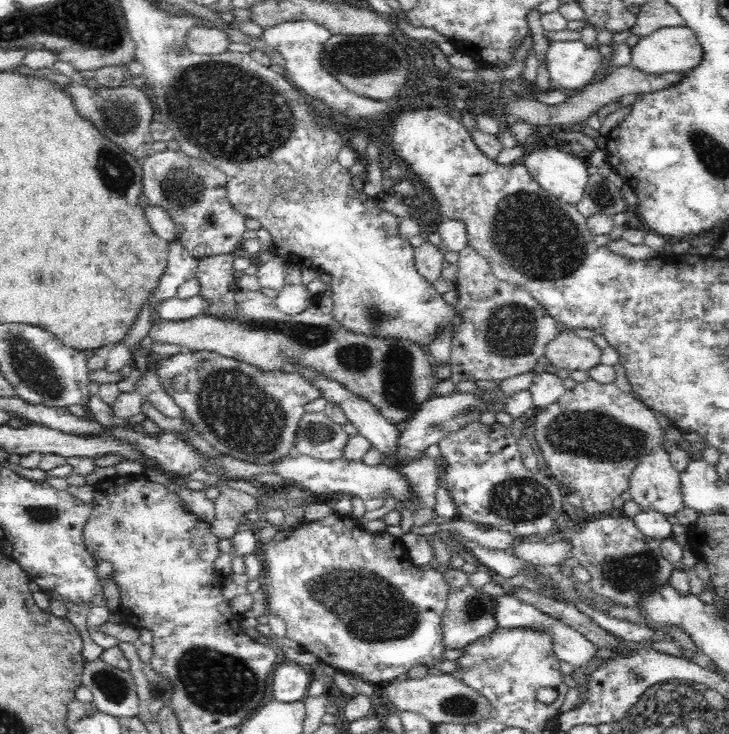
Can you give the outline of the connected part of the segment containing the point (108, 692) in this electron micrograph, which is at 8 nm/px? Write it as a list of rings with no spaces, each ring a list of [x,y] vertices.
[[[99,658],[85,663],[81,683],[92,692],[92,704],[100,712],[118,718],[137,716],[139,698],[137,686],[130,671],[114,668],[114,666],[110,666],[110,664]]]

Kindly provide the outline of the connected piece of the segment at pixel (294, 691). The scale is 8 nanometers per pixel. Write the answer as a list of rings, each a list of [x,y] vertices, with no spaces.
[[[294,661],[278,664],[272,672],[270,691],[273,699],[284,703],[304,700],[309,683],[316,675],[313,669]]]

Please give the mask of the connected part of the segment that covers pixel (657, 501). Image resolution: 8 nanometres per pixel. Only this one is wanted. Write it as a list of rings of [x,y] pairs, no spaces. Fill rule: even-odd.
[[[660,450],[659,455],[646,456],[636,466],[630,482],[630,495],[641,511],[654,510],[664,515],[676,515],[685,508],[681,490],[681,473],[673,467],[669,455],[663,450]]]

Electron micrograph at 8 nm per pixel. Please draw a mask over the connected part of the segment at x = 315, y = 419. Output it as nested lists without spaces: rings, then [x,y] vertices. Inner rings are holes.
[[[323,411],[305,412],[298,424],[294,452],[331,462],[344,457],[348,438],[344,426],[328,418]]]

